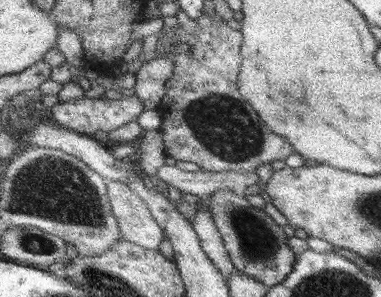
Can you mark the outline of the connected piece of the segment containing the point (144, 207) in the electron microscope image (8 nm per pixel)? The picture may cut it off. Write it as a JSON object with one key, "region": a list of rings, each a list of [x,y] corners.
{"region":[[[109,181],[108,188],[113,211],[124,233],[123,238],[159,252],[158,246],[166,239],[166,234],[147,202],[126,183]]]}

